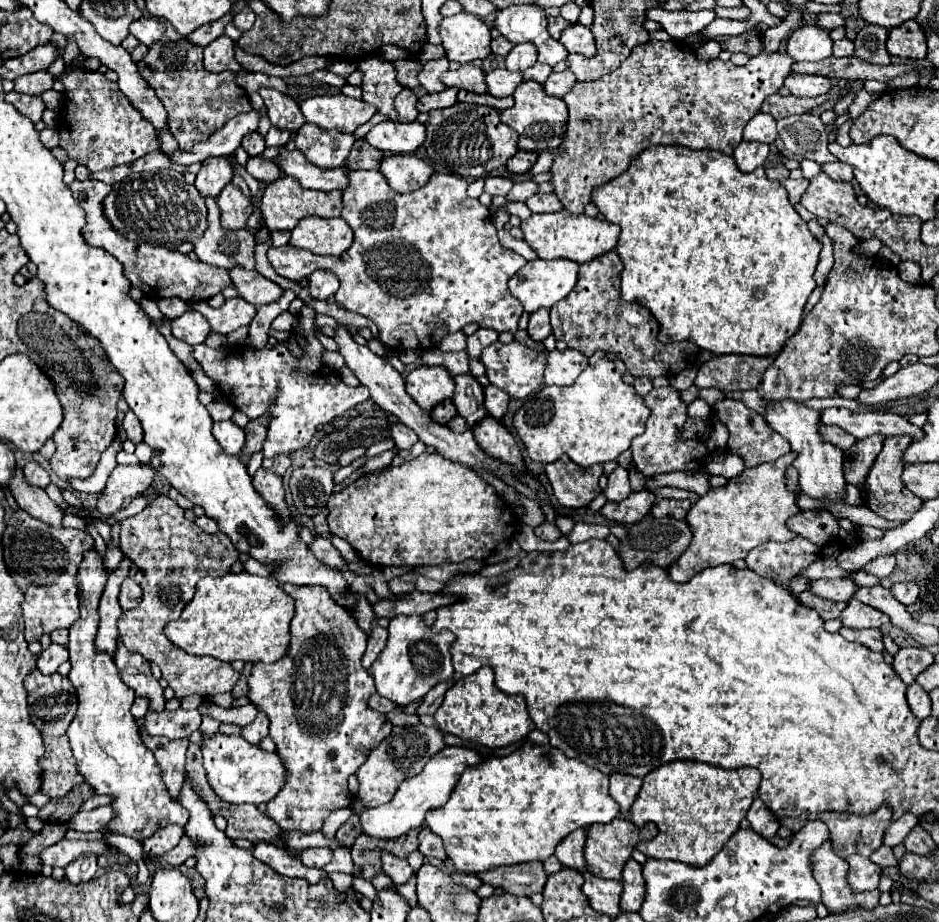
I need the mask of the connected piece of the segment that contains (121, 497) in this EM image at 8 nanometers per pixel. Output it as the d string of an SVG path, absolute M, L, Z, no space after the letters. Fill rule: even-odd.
M128 464L128 466L116 466L108 478L108 484L98 498L98 510L104 516L112 516L122 508L122 502L128 498L144 494L152 480L154 480L154 468L150 464Z

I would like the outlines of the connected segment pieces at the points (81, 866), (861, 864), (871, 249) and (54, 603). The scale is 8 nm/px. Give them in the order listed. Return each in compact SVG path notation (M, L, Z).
M82 854L82 856L78 856L76 860L72 860L66 866L66 878L68 880L74 880L76 884L78 882L86 882L86 880L92 880L94 878L96 870L98 870L96 854Z
M850 856L848 864L850 864L848 884L850 884L852 892L868 892L868 890L878 888L880 872L882 872L882 868L878 868L878 864L874 864L870 858L862 858L862 856Z
M871 238L868 240L861 241L858 246L854 250L858 252L858 254L864 254L865 256L877 256L880 248L882 247L882 243L877 238Z
M18 510L6 530L4 530L4 560L8 566L8 572L12 574L14 582L20 586L24 592L24 602L22 602L22 612L24 612L24 622L26 622L26 640L38 640L42 634L50 634L56 628L68 628L74 620L78 620L78 588L76 588L76 572L78 564L82 562L82 556L86 548L92 548L94 540L82 532L82 530L58 530L42 520L32 518L28 512Z

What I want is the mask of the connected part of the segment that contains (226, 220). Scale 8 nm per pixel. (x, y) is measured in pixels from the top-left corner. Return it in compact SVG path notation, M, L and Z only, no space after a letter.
M232 182L218 196L218 206L222 210L222 224L226 224L226 228L230 228L230 230L244 228L246 220L250 218L250 214L254 210L252 202Z

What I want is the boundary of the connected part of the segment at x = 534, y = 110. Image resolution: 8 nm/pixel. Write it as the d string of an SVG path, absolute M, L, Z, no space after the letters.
M522 82L512 96L516 100L514 108L502 110L500 116L502 116L504 124L508 124L512 130L518 132L518 138L520 138L518 140L518 148L520 148L520 152L516 152L508 160L506 168L510 172L514 172L514 174L524 174L524 172L528 172L534 166L534 162L538 158L536 156L538 152L562 146L564 132L566 132L566 122L568 122L568 106L566 106L566 102L562 98L548 96L544 92L544 88L540 84L534 84L534 82Z

